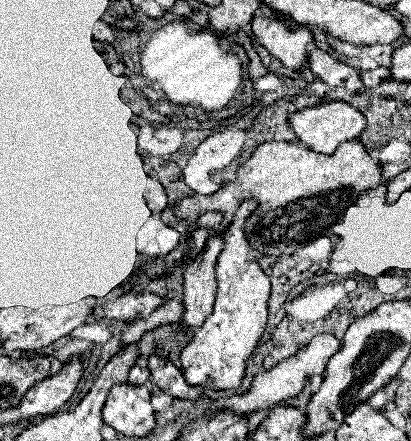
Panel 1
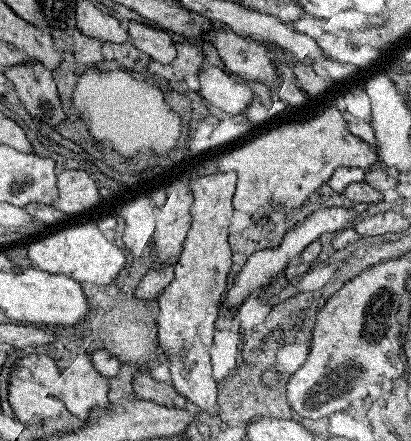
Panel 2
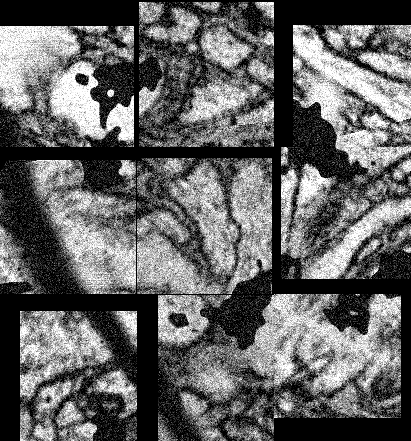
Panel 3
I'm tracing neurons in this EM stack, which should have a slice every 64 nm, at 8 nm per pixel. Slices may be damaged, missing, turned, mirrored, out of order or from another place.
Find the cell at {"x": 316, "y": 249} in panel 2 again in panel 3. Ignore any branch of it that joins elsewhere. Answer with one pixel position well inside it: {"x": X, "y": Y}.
{"x": 369, "y": 249}

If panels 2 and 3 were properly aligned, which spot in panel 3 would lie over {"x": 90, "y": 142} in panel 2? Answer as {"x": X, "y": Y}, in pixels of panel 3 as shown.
{"x": 71, "y": 139}

